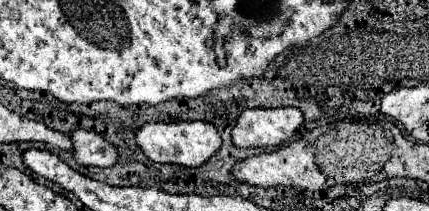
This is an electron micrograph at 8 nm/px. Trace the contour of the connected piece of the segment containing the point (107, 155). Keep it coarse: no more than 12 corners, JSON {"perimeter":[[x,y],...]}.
{"perimeter":[[76,130],[82,166],[114,166],[118,150],[94,130]]}

